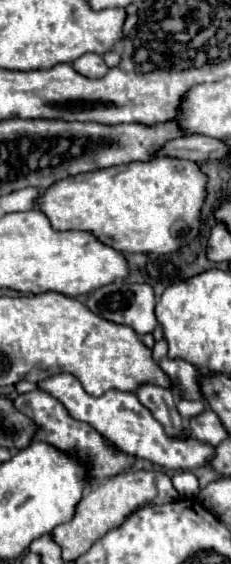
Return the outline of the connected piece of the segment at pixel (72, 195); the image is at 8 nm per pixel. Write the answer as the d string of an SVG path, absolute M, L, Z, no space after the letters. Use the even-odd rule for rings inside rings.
M153 158L149 162L131 162L59 180L35 198L35 208L49 218L53 230L57 232L91 232L99 242L119 252L169 254L189 244L197 236L201 204L205 200L205 182L207 176L191 160Z

